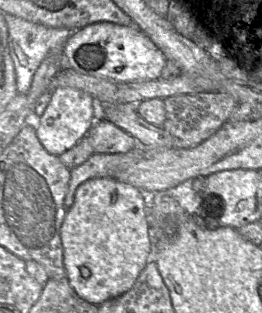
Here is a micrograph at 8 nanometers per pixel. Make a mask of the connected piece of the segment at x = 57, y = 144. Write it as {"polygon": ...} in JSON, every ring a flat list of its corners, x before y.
{"polygon":[[57,87,52,90,51,100,44,113,33,122,37,138,45,150,59,156,85,137,97,118,99,106,91,95,70,87]]}

